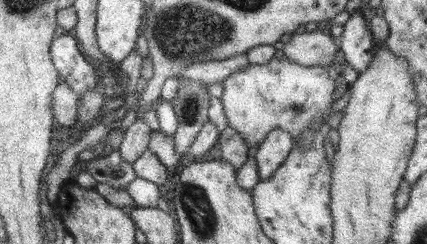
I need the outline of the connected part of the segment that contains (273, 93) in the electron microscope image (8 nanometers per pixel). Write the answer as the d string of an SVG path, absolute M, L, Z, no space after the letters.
M273 57L267 64L248 64L242 71L229 75L222 82L223 94L220 97L227 122L247 143L248 147L259 145L264 138L275 129L286 130L292 136L294 147L303 146L301 135L304 130L315 132L317 127L326 121L332 113L334 105L334 91L337 90L335 80L330 78L325 66L305 66L283 58Z

